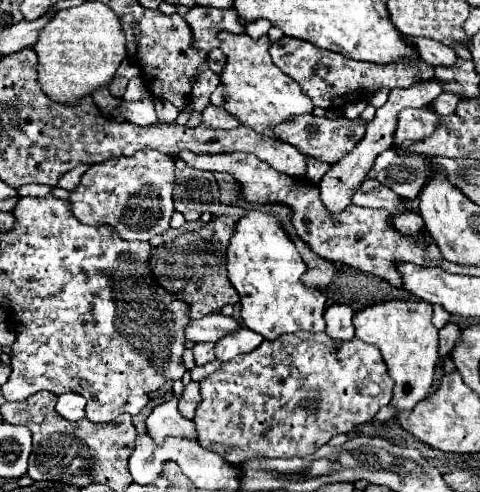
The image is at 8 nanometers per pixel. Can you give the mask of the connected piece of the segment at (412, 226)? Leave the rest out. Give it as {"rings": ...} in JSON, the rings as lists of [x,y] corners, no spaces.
{"rings":[[[413,211],[395,213],[395,215],[391,215],[391,219],[393,219],[393,227],[399,229],[399,233],[403,233],[407,237],[419,235],[423,231],[423,219],[421,219],[421,215],[417,215]]]}

